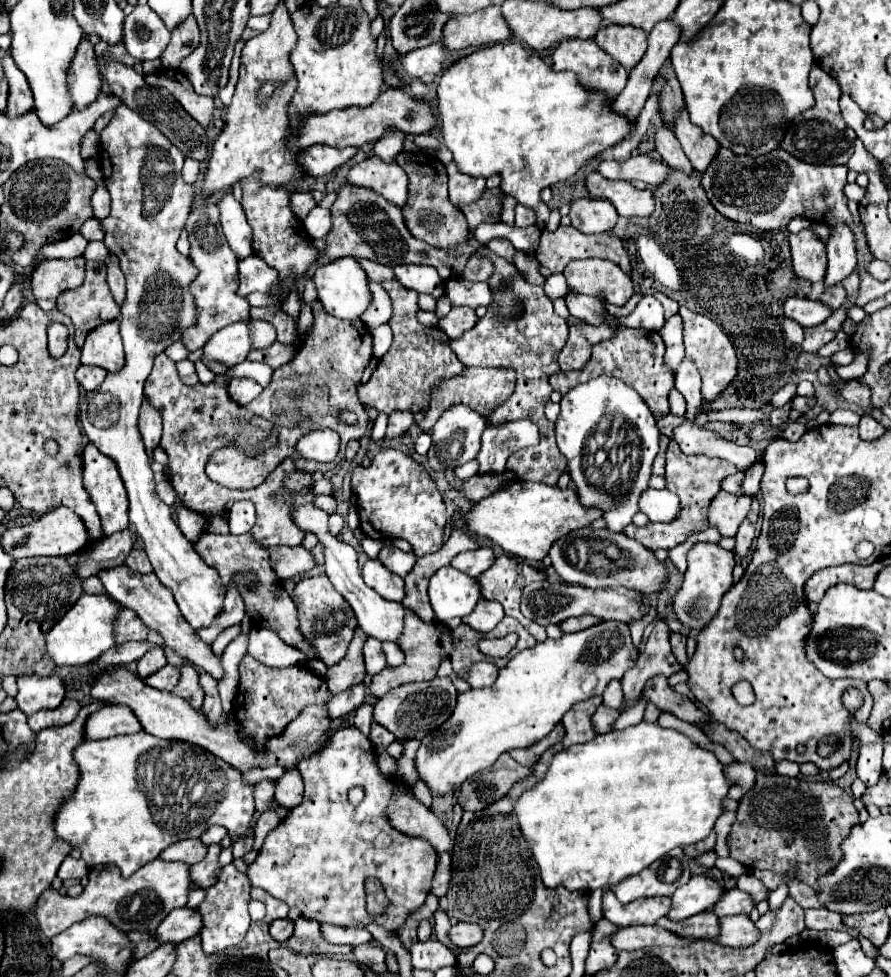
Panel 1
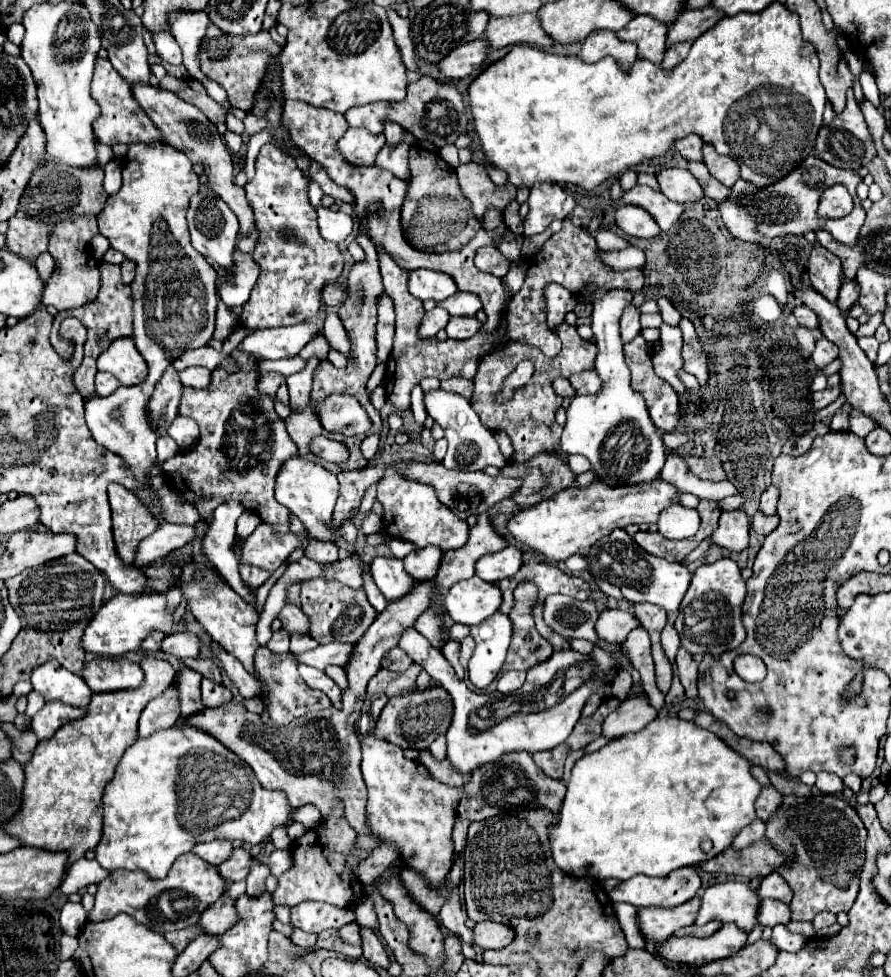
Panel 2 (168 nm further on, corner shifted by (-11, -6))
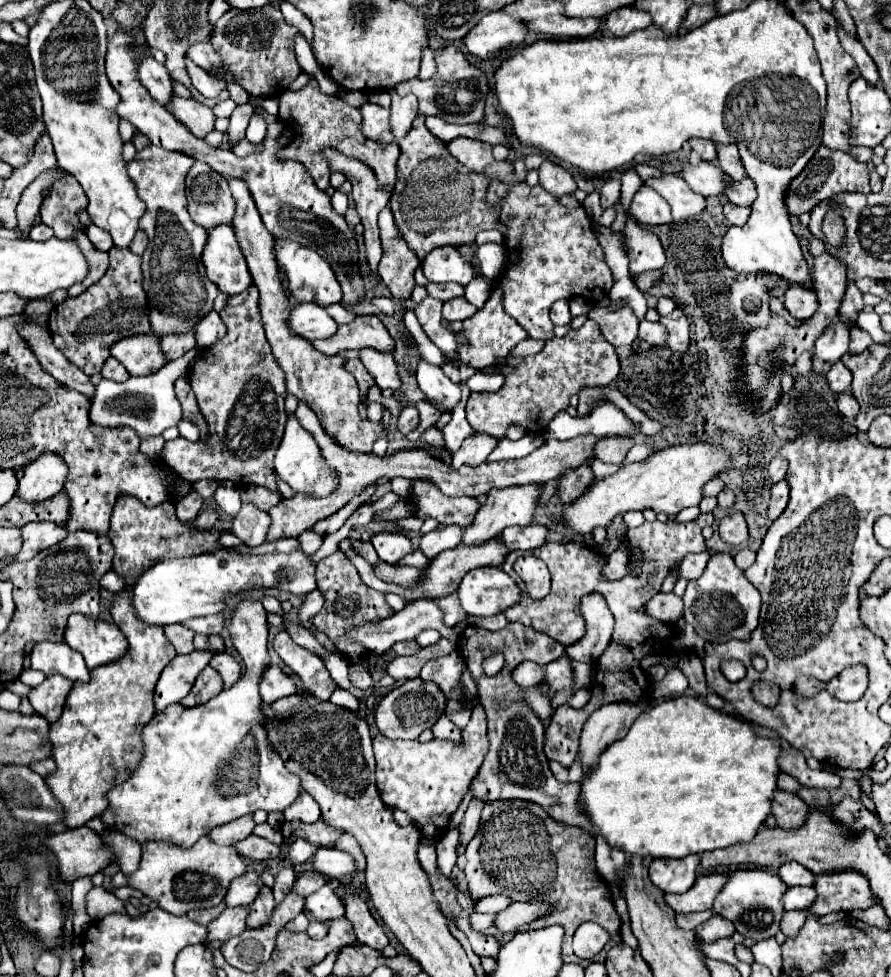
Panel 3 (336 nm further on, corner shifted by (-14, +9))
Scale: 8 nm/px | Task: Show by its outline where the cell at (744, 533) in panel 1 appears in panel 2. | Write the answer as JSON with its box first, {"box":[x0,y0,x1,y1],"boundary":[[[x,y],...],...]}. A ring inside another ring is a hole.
{"box":[752,511,778,535],"boundary":[[[756,511],[754,519],[752,519],[752,529],[760,535],[768,535],[776,529],[776,521],[778,521],[778,515],[764,515],[762,511]]]}

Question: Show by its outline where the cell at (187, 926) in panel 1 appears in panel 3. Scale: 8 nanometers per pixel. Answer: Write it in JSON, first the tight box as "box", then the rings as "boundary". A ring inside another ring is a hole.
{"box":[225,872,263,908],"boundary":[[[247,872],[247,874],[235,878],[231,882],[231,888],[227,890],[225,906],[229,906],[229,908],[249,906],[255,900],[255,896],[257,896],[261,886],[263,886],[263,882],[257,878],[255,872]]]}

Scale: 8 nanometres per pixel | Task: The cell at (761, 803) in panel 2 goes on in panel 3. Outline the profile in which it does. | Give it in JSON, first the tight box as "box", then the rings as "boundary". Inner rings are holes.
{"box":[771,788,809,828],"boundary":[[[781,788],[775,790],[771,812],[777,820],[777,826],[781,828],[795,828],[805,822],[809,814],[809,806],[793,792],[785,792]]]}

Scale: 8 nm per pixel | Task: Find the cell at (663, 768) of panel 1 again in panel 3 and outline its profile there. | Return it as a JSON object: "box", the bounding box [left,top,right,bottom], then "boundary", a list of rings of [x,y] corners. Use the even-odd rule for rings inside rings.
{"box":[579,696,779,858],"boundary":[[[679,696],[653,704],[639,714],[625,738],[609,744],[599,754],[599,764],[583,776],[579,808],[607,844],[631,856],[683,858],[707,850],[747,842],[771,814],[771,798],[777,788],[779,742],[757,738],[749,722],[709,708],[699,698]]]}

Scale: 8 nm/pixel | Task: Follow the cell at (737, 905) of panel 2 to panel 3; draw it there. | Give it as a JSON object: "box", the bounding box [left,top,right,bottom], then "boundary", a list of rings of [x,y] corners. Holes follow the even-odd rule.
{"box":[713,868,787,940],"boundary":[[[753,868],[753,870],[735,870],[727,876],[727,884],[721,888],[719,896],[715,898],[713,912],[731,920],[745,938],[763,940],[769,936],[775,936],[779,932],[779,922],[783,918],[783,904],[781,896],[787,890],[787,886],[781,882],[781,878],[775,872]]]}

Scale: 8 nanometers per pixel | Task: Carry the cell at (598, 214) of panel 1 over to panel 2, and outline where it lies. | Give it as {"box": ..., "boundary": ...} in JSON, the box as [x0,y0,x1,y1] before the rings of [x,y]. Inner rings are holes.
{"box":[614,205,660,239],"boundary":[[[620,205],[614,213],[614,225],[636,239],[650,239],[660,233],[652,215],[636,205]]]}

